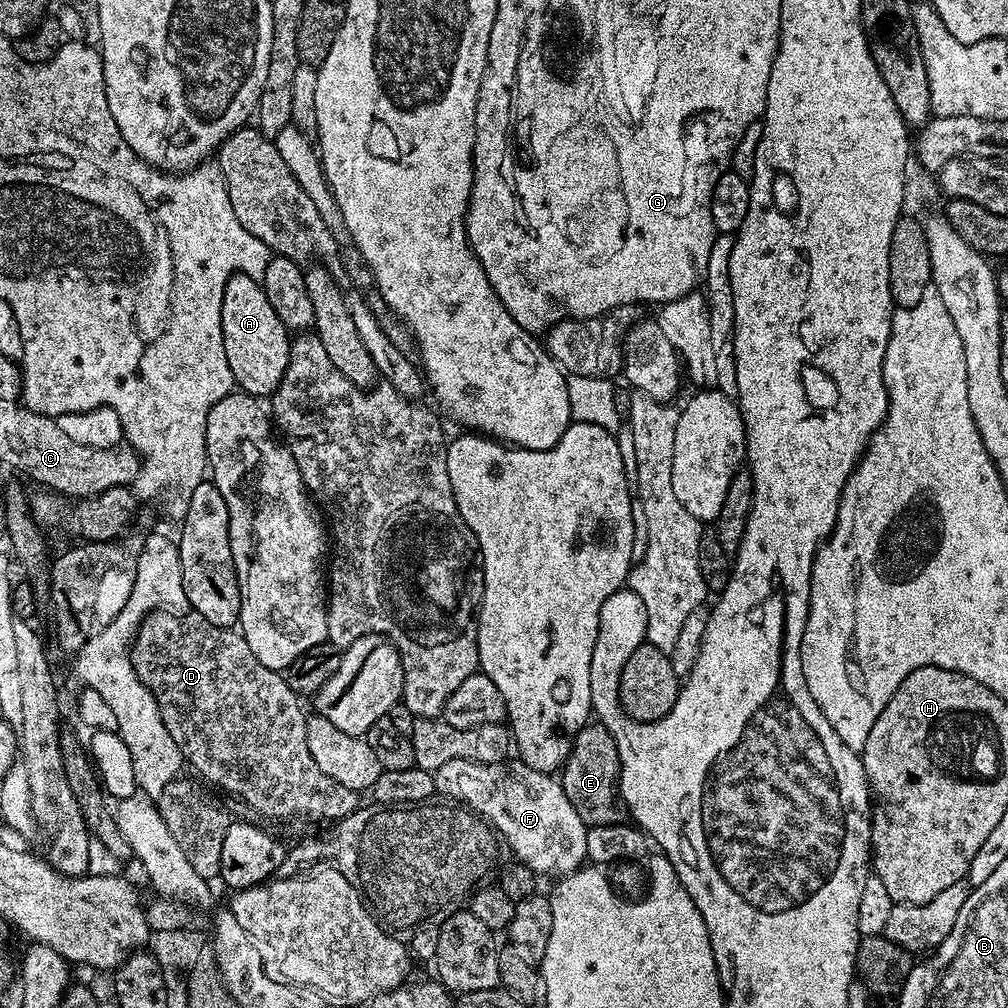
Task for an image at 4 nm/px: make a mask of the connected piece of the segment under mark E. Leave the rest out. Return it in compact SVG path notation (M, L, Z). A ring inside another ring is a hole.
M599 722L585 724L572 741L572 749L558 779L564 787L566 798L570 798L570 806L578 810L578 818L582 818L584 824L597 828L625 823L626 809L620 799L620 755L606 726Z

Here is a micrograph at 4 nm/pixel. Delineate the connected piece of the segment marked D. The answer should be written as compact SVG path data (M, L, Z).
M157 610L147 616L136 631L130 651L134 670L155 698L162 722L184 755L187 767L196 768L195 775L201 781L217 784L230 795L245 800L254 811L276 820L309 816L312 820L337 822L361 807L361 793L334 782L334 778L326 778L318 770L318 762L314 762L310 746L306 746L306 711L287 679L262 666L250 654L250 646L246 646L239 631L219 628L195 614L182 615L186 614Z

